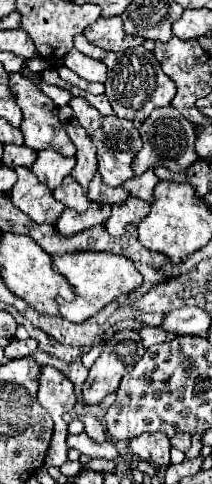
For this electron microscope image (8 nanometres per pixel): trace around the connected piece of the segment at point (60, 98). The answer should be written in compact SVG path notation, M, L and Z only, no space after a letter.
M38 81L38 87L40 87L42 93L48 95L48 97L58 105L58 107L68 105L70 99L72 99L72 93L70 93L70 91L60 89L60 87L54 87L54 85L48 85L48 83L44 83L44 81Z

